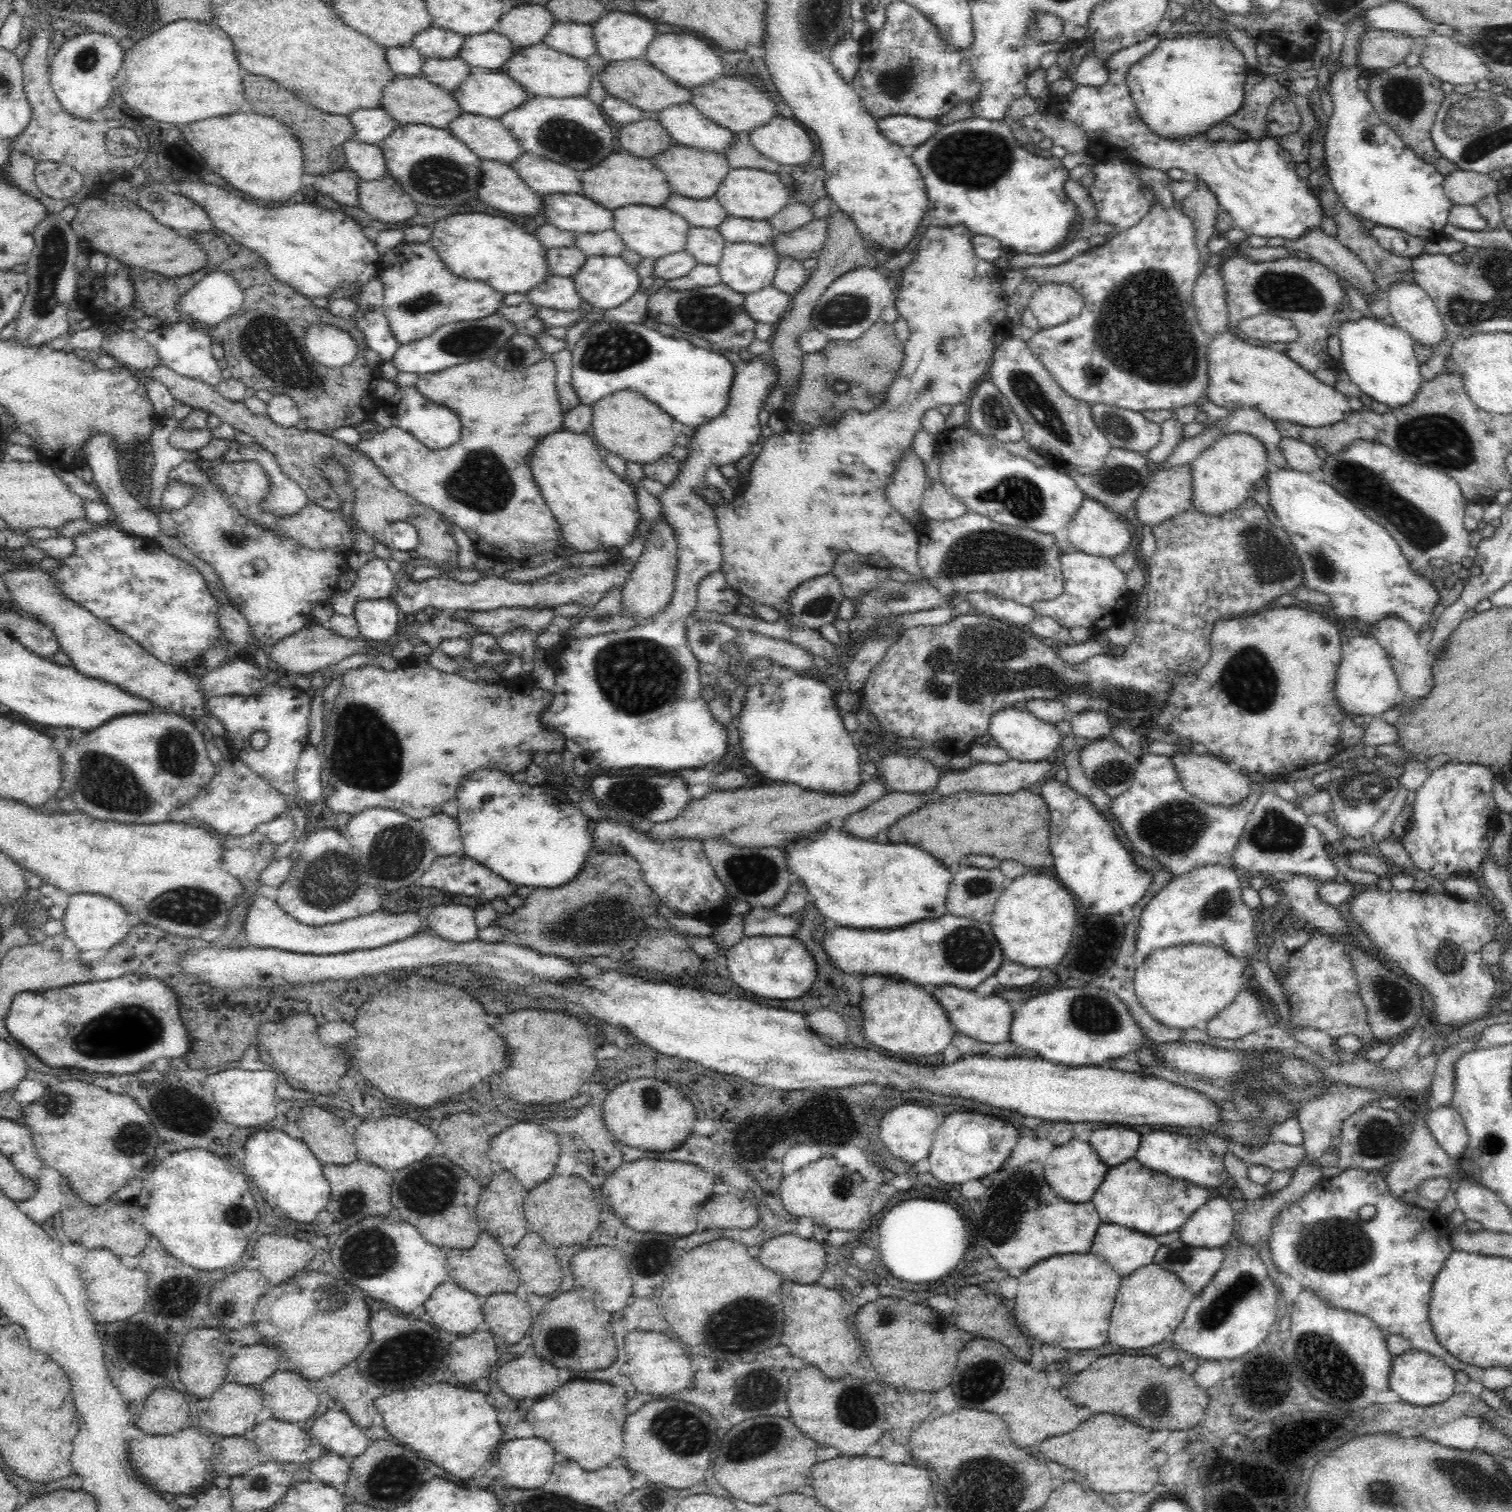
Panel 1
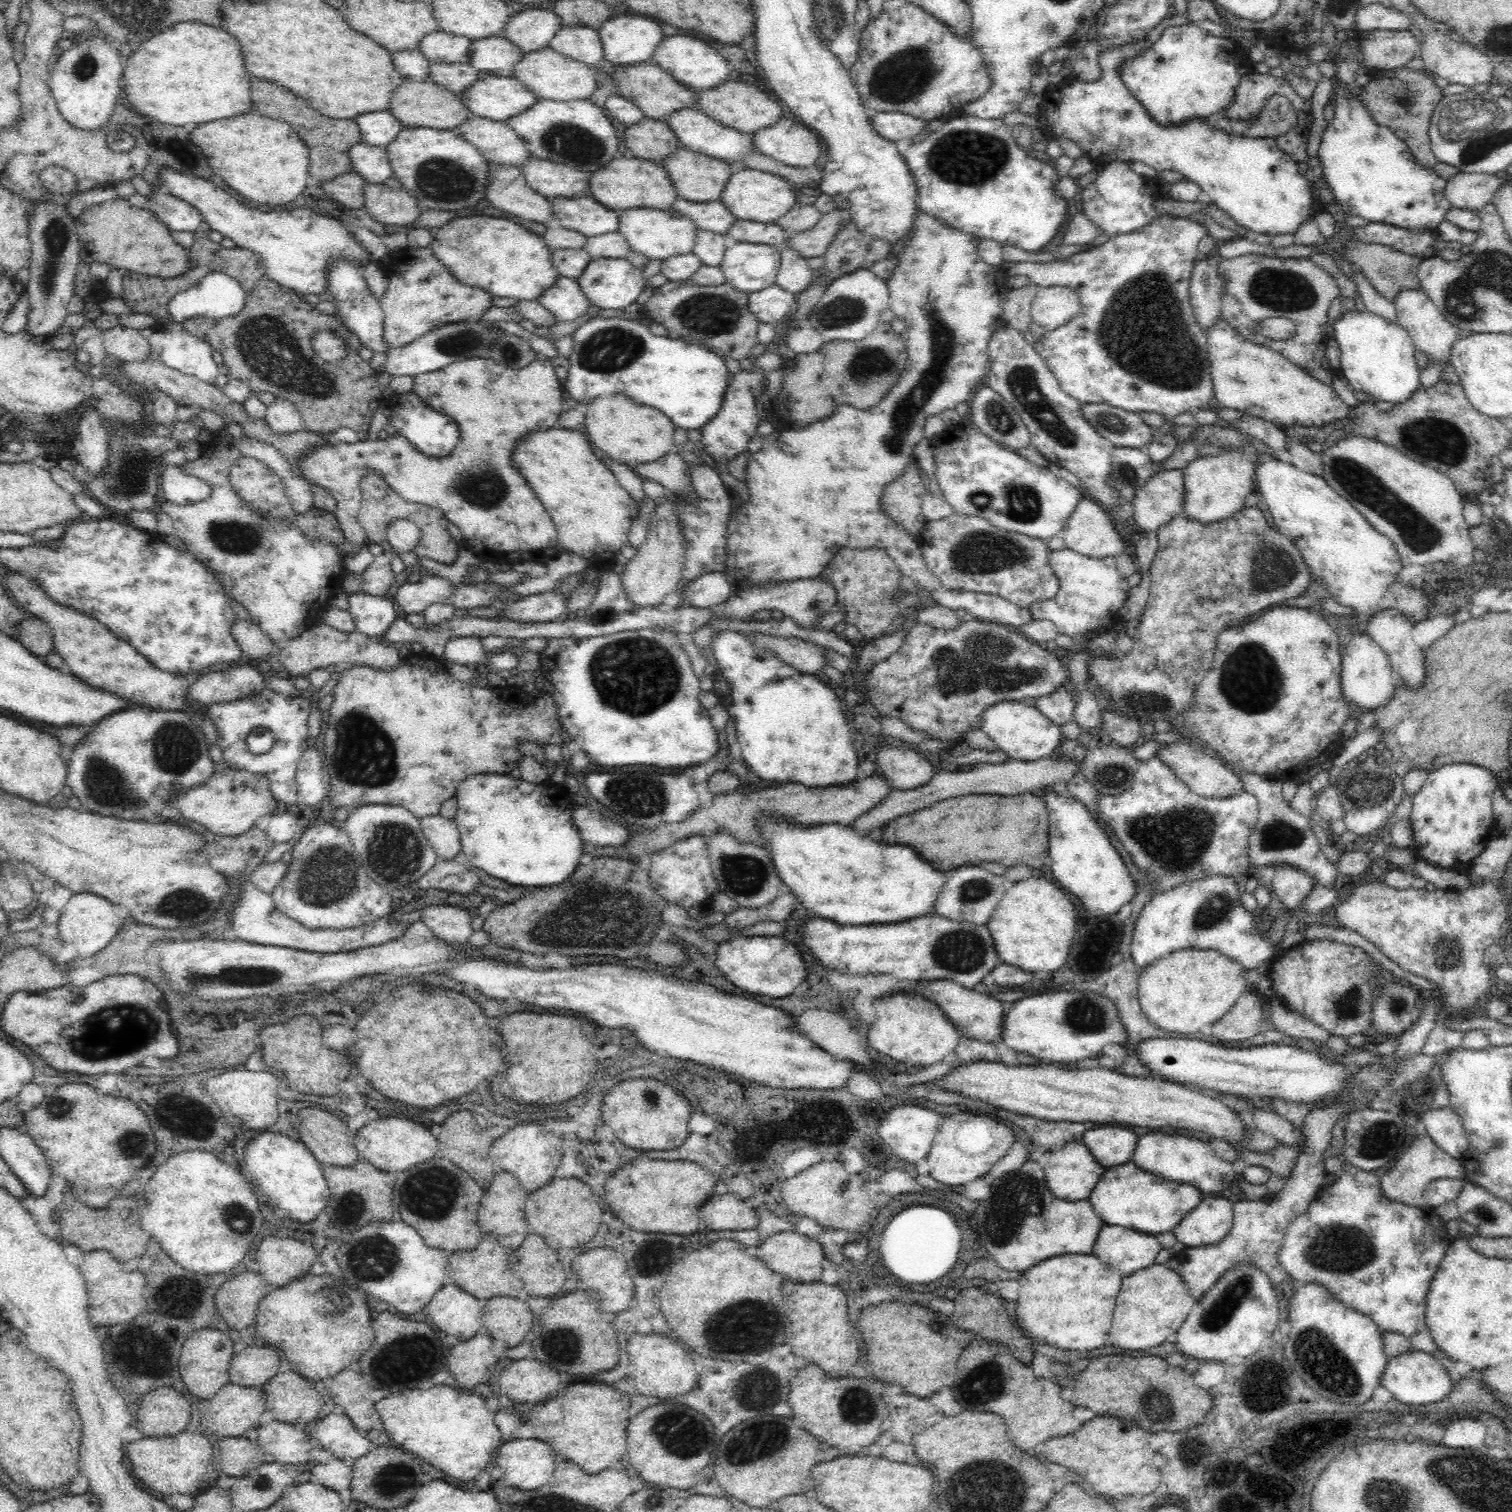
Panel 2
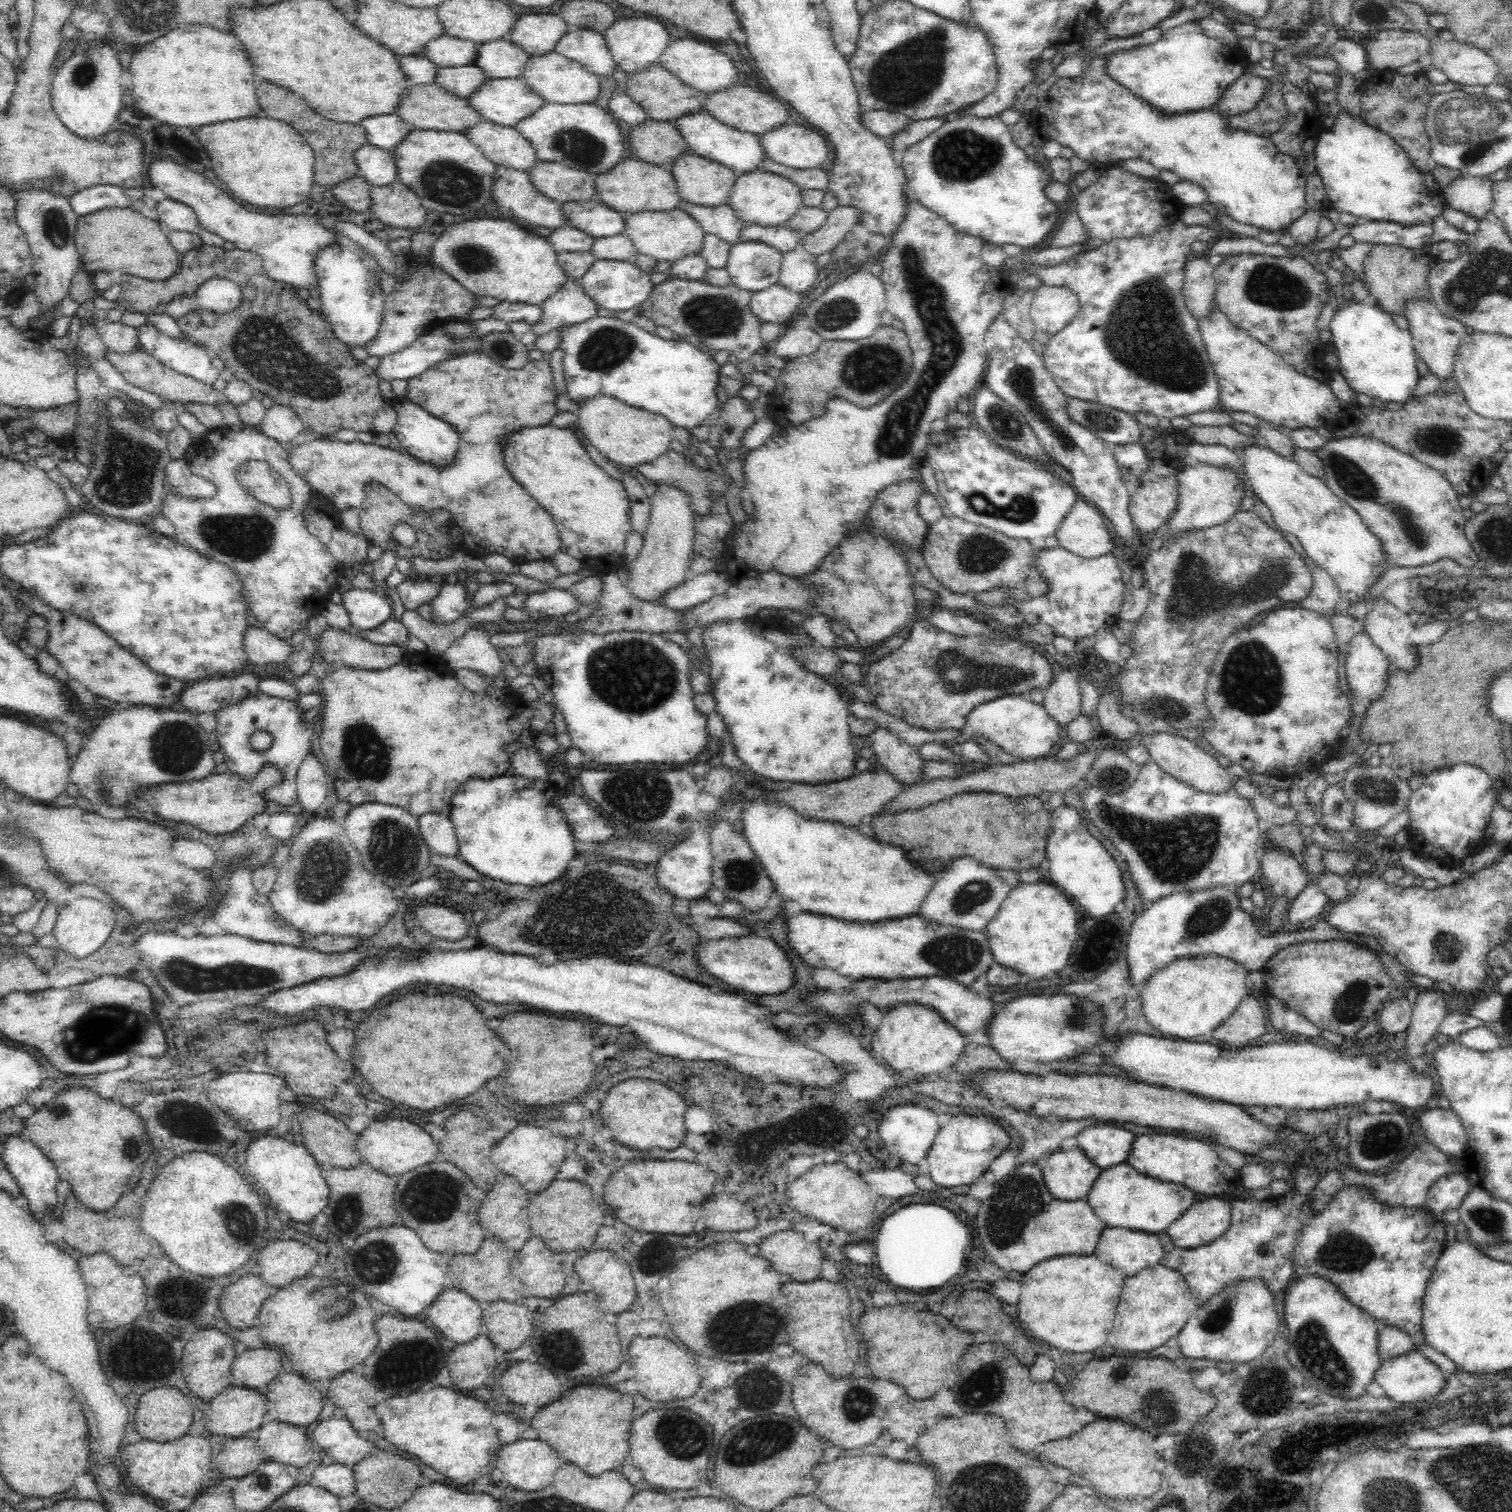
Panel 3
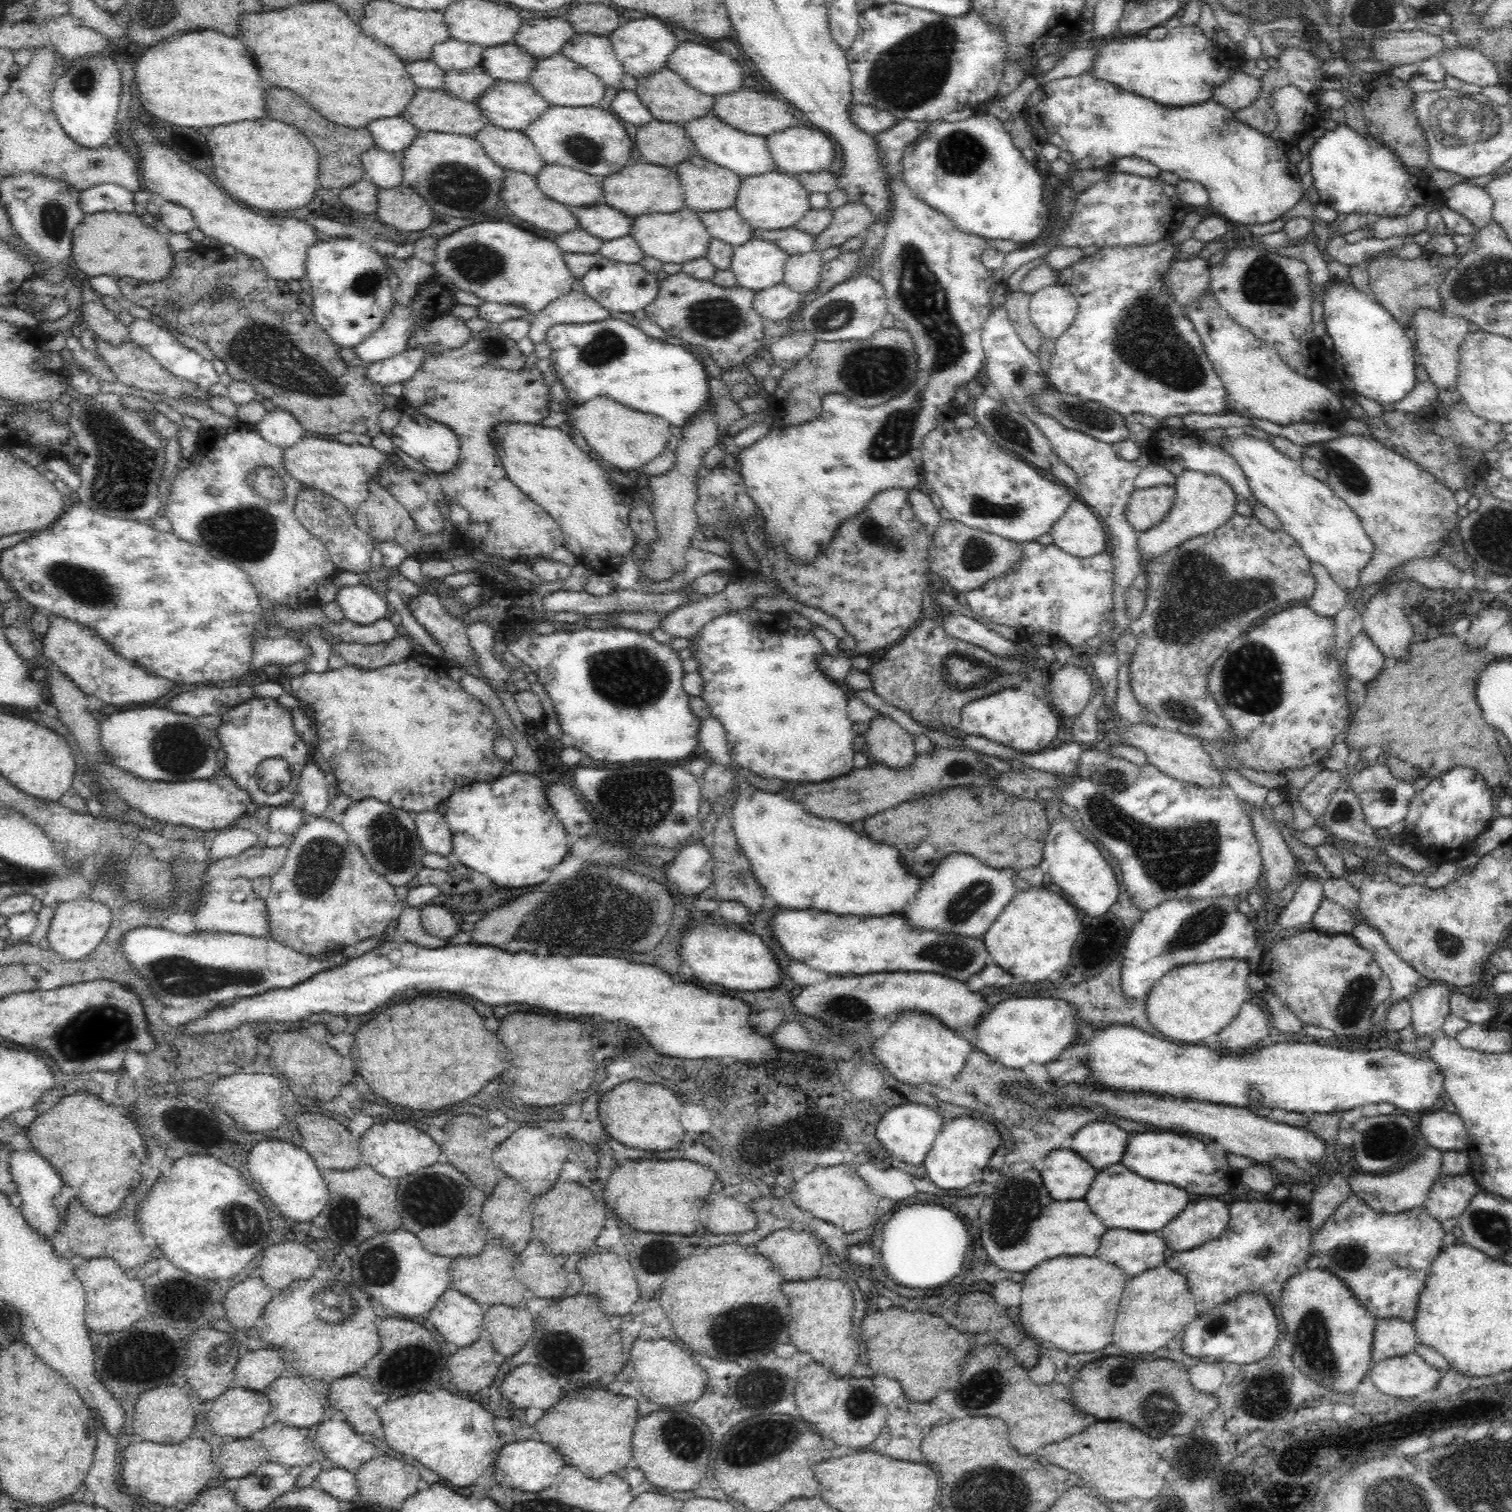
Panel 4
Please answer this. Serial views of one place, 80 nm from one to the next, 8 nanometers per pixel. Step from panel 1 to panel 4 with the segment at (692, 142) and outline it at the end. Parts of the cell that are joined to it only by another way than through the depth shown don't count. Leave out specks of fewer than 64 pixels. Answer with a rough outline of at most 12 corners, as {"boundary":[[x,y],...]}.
{"boundary":[[713,113],[684,123],[698,155],[742,179],[774,170],[765,137]]}

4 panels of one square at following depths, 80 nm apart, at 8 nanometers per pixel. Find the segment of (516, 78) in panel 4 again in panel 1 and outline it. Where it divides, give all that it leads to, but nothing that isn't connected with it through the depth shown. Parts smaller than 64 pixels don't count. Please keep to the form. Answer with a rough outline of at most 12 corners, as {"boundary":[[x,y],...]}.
{"boundary":[[490,31],[465,37],[472,69],[504,70],[516,47]]}

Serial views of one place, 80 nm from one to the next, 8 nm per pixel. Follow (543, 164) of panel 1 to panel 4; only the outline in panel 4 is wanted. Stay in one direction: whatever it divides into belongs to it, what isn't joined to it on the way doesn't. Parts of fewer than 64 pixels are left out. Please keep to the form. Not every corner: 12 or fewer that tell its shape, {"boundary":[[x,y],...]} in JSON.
{"boundary":[[546,163],[535,179],[571,209],[603,202],[603,177]]}

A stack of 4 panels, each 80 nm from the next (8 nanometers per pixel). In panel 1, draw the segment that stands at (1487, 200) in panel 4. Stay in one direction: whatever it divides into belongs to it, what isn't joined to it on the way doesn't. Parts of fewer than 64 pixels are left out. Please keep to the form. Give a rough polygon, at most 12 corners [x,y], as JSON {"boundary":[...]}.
{"boundary":[[1456,169],[1443,185],[1453,205],[1496,193],[1488,174]]}

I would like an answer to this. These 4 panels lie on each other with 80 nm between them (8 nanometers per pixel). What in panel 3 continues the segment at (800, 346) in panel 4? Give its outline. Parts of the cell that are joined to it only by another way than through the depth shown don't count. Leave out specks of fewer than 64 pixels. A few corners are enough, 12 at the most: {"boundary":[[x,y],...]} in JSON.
{"boundary":[[790,328],[777,340],[776,357],[813,354],[823,339],[814,330]]}

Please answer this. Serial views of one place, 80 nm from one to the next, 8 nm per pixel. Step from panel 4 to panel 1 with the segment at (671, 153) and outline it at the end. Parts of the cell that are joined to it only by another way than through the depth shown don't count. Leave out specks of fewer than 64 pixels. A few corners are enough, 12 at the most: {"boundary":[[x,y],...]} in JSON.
{"boundary":[[651,116],[622,126],[625,152],[652,159],[674,144]]}

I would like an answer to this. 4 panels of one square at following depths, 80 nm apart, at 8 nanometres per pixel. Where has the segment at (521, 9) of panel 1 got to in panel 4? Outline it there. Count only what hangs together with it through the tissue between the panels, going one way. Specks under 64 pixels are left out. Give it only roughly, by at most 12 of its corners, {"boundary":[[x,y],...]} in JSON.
{"boundary":[[563,17],[525,20],[513,38],[538,59],[578,34]]}

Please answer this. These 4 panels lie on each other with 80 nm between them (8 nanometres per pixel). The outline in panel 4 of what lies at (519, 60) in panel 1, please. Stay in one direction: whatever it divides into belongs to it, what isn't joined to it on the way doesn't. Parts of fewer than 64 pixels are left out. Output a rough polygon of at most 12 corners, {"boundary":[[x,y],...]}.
{"boundary":[[561,52],[529,83],[552,106],[600,107],[603,81]]}

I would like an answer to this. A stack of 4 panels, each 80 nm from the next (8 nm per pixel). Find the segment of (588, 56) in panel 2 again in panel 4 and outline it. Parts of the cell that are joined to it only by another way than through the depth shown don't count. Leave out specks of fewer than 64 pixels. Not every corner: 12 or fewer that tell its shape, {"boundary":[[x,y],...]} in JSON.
{"boundary":[[578,33],[561,50],[620,90],[624,72],[608,35]]}

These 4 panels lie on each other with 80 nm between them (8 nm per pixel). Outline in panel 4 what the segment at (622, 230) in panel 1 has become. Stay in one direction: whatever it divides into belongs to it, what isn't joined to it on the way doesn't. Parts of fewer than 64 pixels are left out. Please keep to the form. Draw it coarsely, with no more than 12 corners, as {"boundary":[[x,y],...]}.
{"boundary":[[695,210],[633,217],[646,256],[684,264],[711,239]]}

